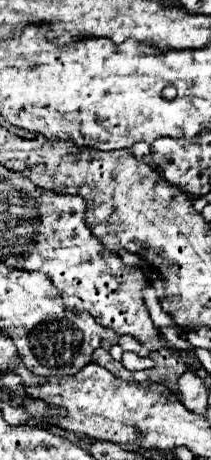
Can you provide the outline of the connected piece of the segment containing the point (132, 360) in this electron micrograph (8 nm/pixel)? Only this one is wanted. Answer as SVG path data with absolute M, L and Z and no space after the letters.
M125 352L121 362L123 362L125 368L129 368L129 370L141 370L141 368L151 368L151 366L153 366L153 360L151 360L151 358L137 356L135 352Z

